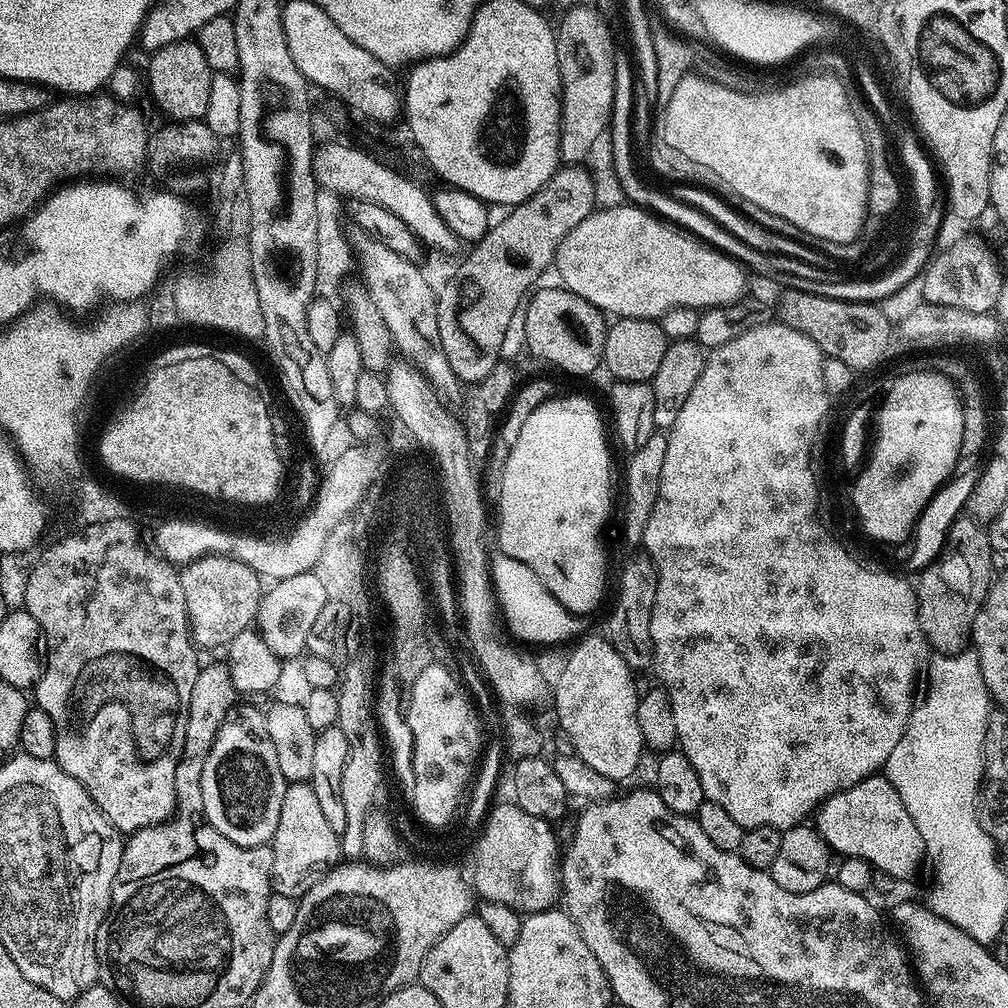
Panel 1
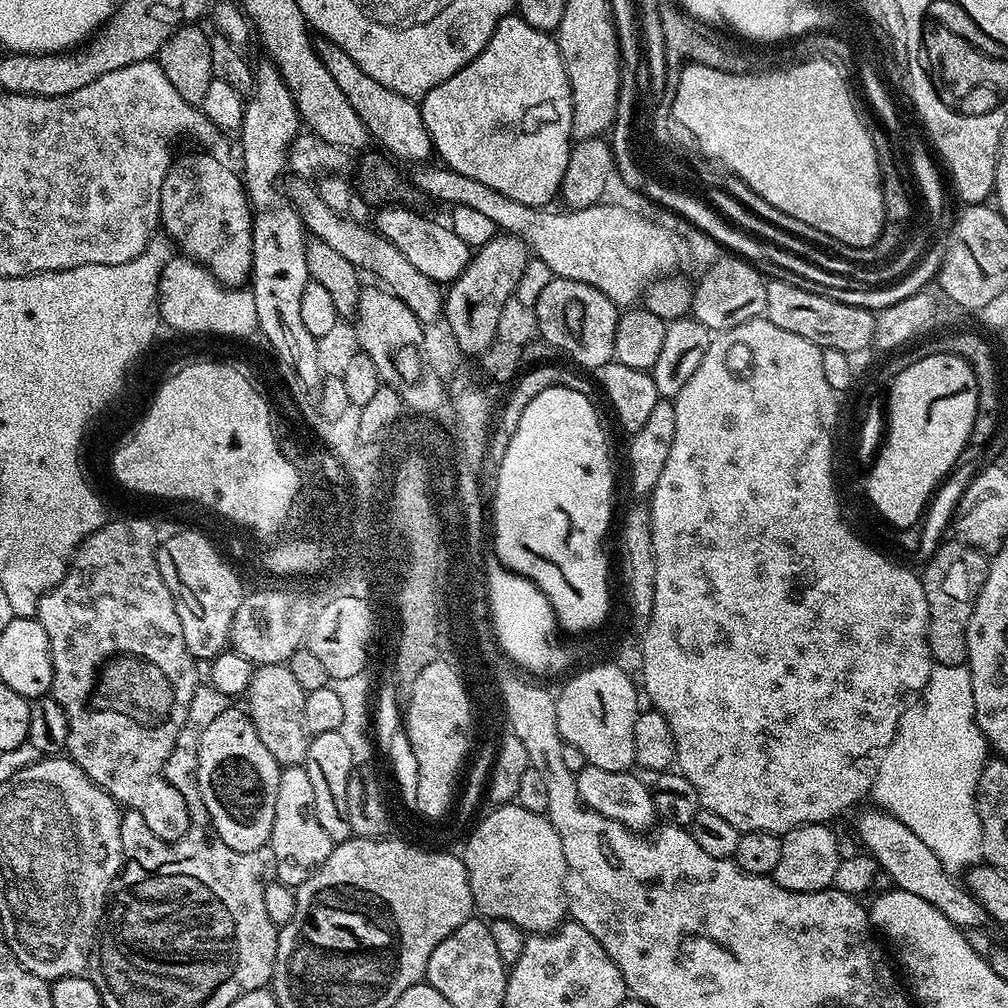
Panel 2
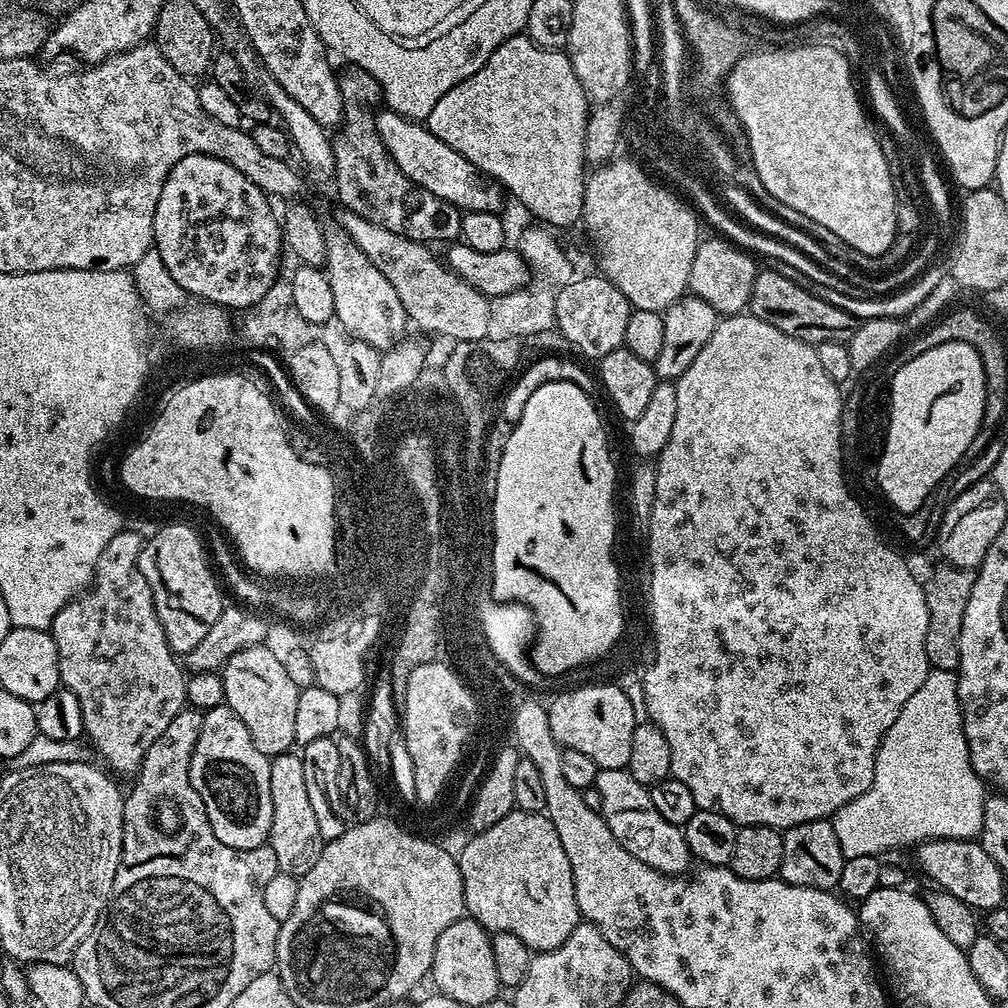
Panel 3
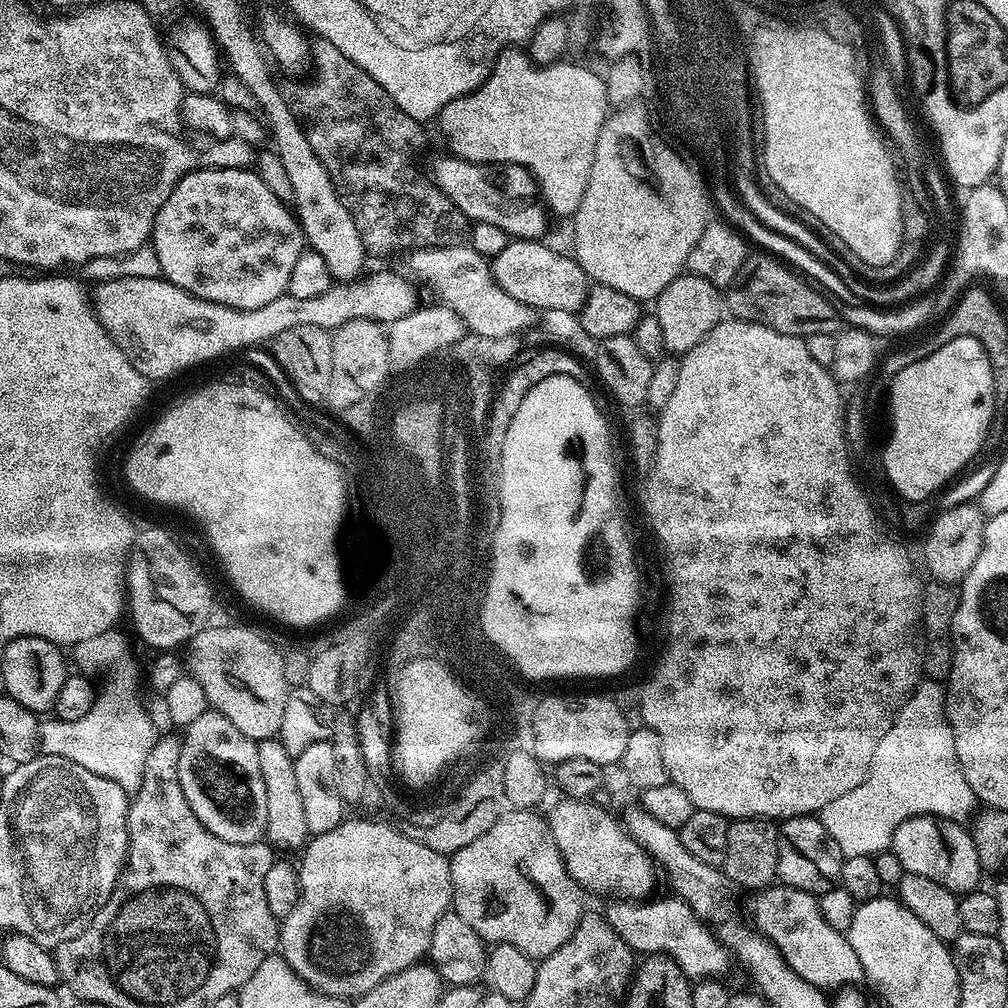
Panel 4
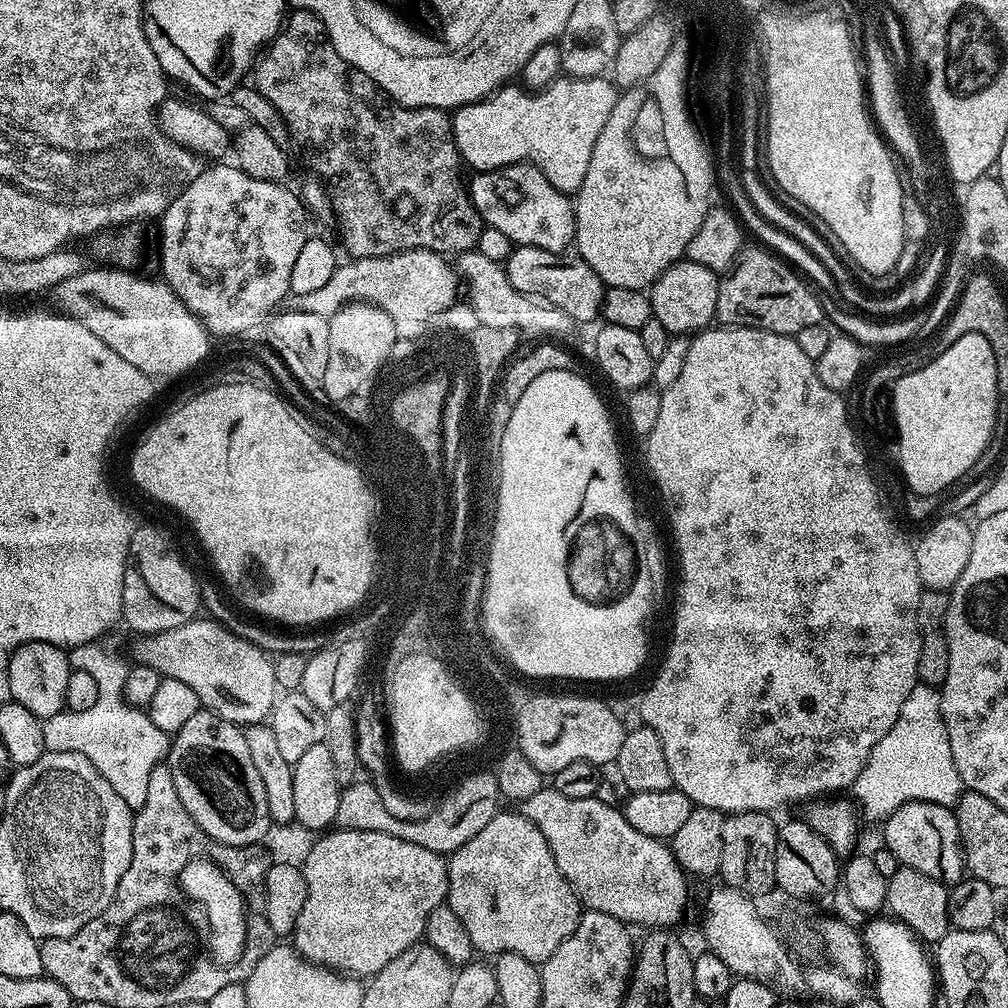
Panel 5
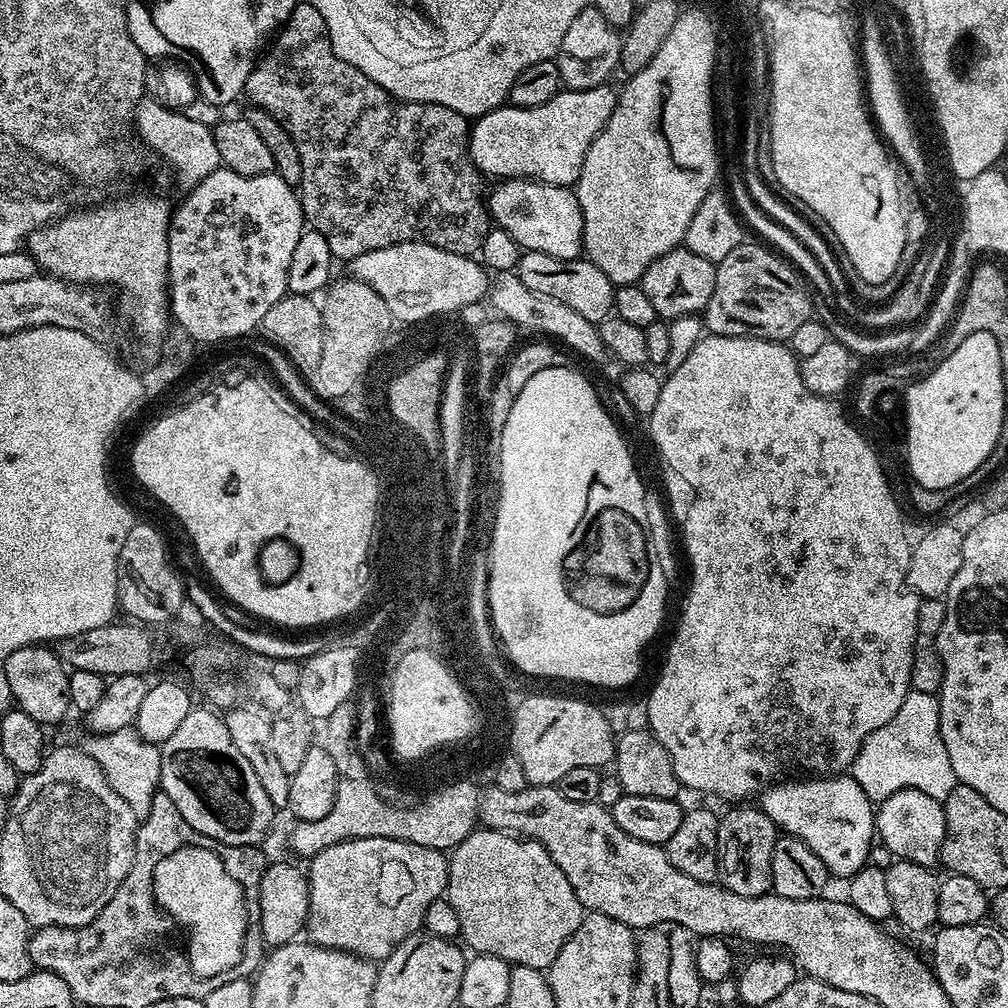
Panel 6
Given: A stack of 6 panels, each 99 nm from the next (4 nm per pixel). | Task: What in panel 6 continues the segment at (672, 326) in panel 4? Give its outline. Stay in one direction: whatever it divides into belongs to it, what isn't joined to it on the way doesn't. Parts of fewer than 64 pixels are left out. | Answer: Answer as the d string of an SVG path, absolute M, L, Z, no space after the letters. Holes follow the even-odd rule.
M681 246L662 254L662 258L658 258L648 267L638 283L646 298L650 298L654 305L657 317L669 321L703 313L710 302L710 294L714 294L715 281L716 264L706 258L698 258L698 254Z

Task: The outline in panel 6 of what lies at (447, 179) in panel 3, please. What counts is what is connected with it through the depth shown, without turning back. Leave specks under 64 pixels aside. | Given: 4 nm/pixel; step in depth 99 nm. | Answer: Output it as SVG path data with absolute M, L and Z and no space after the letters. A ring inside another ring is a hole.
M508 178L496 189L489 191L486 203L491 219L495 227L506 230L514 242L520 244L521 249L529 252L541 252L550 254L550 258L562 258L563 260L575 260L584 250L584 223L582 222L582 210L578 206L578 198L571 187L563 184L543 184L541 180L531 178Z

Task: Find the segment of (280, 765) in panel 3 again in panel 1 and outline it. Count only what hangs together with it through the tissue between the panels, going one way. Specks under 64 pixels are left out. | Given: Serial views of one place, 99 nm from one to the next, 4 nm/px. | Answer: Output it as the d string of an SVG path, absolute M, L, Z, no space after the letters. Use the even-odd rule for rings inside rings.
M311 783L288 784L286 794L282 798L282 814L278 814L278 826L276 833L270 841L272 850L272 890L278 894L286 894L286 898L299 901L316 885L316 883L331 872L337 864L341 863L341 837L326 823L326 817L322 814L318 803L318 797L314 795Z

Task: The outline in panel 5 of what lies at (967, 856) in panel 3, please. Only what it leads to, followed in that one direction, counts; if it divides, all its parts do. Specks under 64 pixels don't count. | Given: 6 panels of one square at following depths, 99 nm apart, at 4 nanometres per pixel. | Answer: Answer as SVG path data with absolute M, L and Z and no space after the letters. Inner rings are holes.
M925 800L906 802L883 821L883 847L890 849L900 865L913 867L921 874L934 878L947 886L965 879L964 848L960 844L960 831L956 813L947 804L931 804Z

